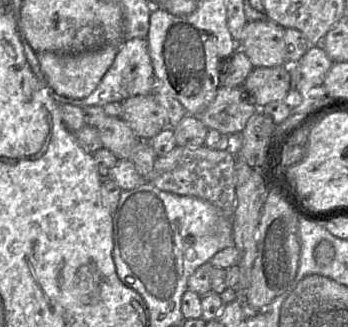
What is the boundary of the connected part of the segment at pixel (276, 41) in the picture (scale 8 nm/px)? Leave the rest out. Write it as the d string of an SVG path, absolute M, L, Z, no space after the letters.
M267 19L247 22L237 43L254 68L285 65L284 28Z

